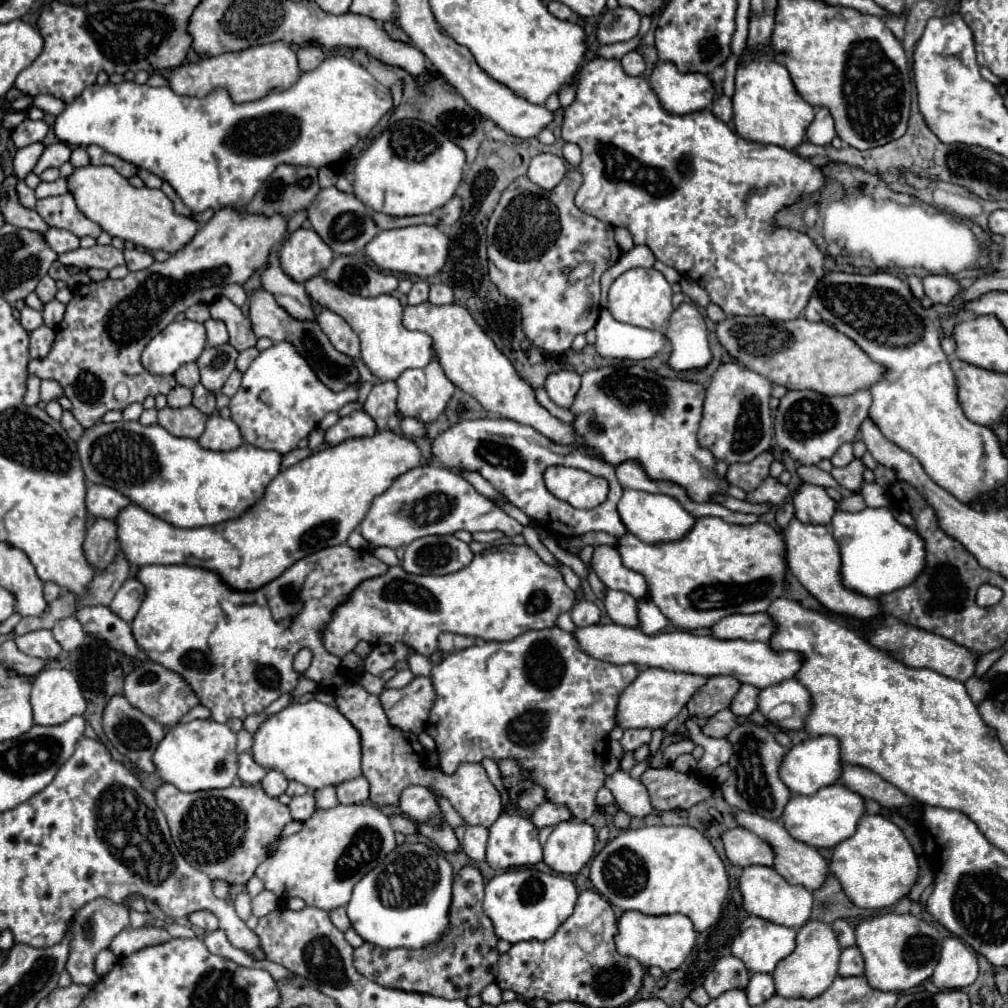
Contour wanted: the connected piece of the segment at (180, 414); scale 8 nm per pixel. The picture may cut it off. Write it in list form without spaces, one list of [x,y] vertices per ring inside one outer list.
[[[166,406],[158,410],[158,424],[164,426],[174,436],[198,440],[206,428],[206,422],[208,422],[208,416],[194,406],[176,408],[176,410]]]

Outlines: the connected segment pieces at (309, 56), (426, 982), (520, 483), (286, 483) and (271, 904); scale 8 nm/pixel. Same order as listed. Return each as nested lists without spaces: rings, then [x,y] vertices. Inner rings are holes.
[[[304,46],[298,50],[298,62],[300,62],[300,70],[314,70],[322,60],[324,60],[324,52],[318,46]]]
[[[468,864],[456,876],[452,884],[452,906],[448,918],[452,930],[436,942],[436,946],[424,946],[424,950],[382,950],[370,942],[364,942],[354,950],[356,970],[380,986],[392,986],[394,990],[412,990],[416,994],[432,994],[448,1000],[466,1000],[482,994],[482,990],[496,980],[496,962],[500,957],[491,920],[482,909],[484,898],[484,876]]]
[[[482,418],[482,420],[462,420],[442,432],[438,438],[432,440],[432,454],[438,462],[442,462],[446,468],[464,468],[464,470],[476,470],[480,472],[498,492],[502,492],[510,504],[526,512],[532,520],[536,520],[542,528],[552,530],[562,536],[578,536],[592,530],[608,532],[616,538],[622,538],[628,530],[624,522],[618,516],[618,500],[624,488],[620,486],[616,478],[614,466],[606,464],[604,460],[598,460],[574,446],[564,446],[558,442],[552,442],[550,438],[544,438],[540,432],[532,430],[532,426],[518,424],[508,418]],[[548,466],[572,466],[586,470],[594,476],[604,476],[610,480],[610,494],[606,502],[592,510],[578,510],[570,504],[558,500],[552,494],[542,494],[542,470]]]
[[[380,430],[368,438],[348,438],[336,446],[322,448],[312,456],[304,458],[296,466],[282,470],[266,488],[264,500],[252,506],[244,516],[238,520],[228,520],[216,526],[204,528],[176,528],[154,514],[148,514],[136,504],[130,504],[116,516],[118,524],[118,538],[120,546],[134,566],[148,566],[148,564],[188,564],[200,566],[206,570],[218,572],[226,584],[234,590],[256,590],[270,580],[278,578],[288,566],[296,560],[314,554],[316,550],[344,544],[352,530],[360,526],[364,514],[368,514],[368,506],[372,498],[384,494],[388,486],[408,470],[422,466],[422,450],[412,438],[398,434],[394,430]]]
[[[264,890],[264,892],[260,892],[258,896],[252,898],[252,914],[256,918],[262,918],[262,916],[270,914],[276,908],[278,908],[278,898],[268,890]]]

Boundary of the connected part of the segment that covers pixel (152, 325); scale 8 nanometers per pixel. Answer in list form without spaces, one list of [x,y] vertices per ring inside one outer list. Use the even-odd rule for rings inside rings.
[[[224,206],[210,222],[206,222],[190,244],[172,254],[166,262],[154,262],[146,270],[128,272],[122,280],[106,278],[74,288],[74,296],[66,306],[66,314],[56,328],[56,338],[44,358],[32,358],[28,374],[42,380],[56,380],[72,402],[76,420],[90,428],[110,410],[124,410],[148,396],[168,394],[176,386],[174,376],[150,374],[140,364],[144,346],[160,330],[164,330],[176,314],[192,304],[210,304],[226,284],[244,284],[258,268],[262,268],[268,252],[278,246],[286,234],[288,220],[284,214],[248,214]],[[126,384],[128,398],[116,402],[114,386]]]

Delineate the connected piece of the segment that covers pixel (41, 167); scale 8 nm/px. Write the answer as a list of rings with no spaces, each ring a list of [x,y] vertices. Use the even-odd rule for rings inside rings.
[[[56,142],[56,144],[50,144],[46,146],[44,154],[40,156],[36,168],[34,168],[34,174],[42,174],[46,168],[60,168],[64,162],[70,160],[70,148],[68,144],[64,142]]]

